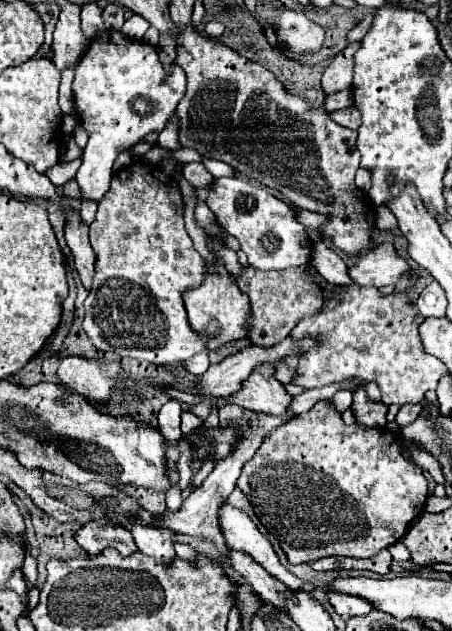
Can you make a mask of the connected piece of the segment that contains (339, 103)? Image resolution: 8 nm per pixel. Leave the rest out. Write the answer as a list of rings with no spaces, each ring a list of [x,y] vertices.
[[[343,90],[343,92],[337,92],[337,94],[331,94],[325,98],[325,108],[329,112],[333,110],[343,110],[343,108],[351,108],[355,104],[355,98],[353,98],[353,92],[351,90]]]

